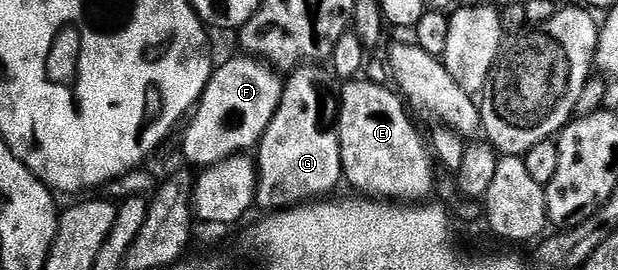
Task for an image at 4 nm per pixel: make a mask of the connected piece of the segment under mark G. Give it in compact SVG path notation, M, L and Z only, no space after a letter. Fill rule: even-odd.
M304 64L284 81L282 100L255 154L255 204L260 211L283 210L330 195L327 193L342 181L339 136L329 130L335 120L335 102L321 82L325 76L322 70L315 64Z

